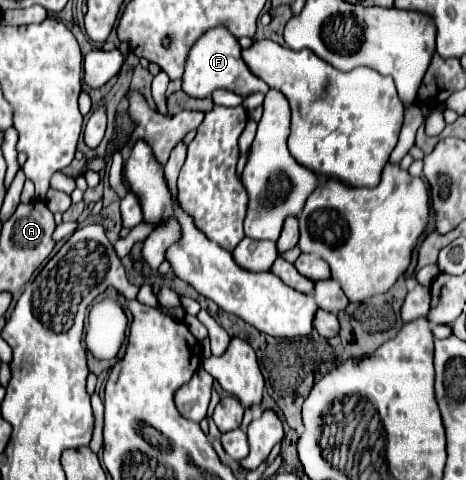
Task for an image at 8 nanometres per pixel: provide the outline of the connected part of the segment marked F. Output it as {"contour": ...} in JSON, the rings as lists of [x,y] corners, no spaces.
{"contour":[[[225,25],[209,29],[189,51],[183,75],[183,91],[191,97],[209,97],[215,89],[229,89],[241,97],[247,97],[263,89],[263,85],[265,83],[261,83],[261,79],[257,79],[257,75],[249,73],[249,67],[245,67],[245,61],[241,59],[241,45],[235,35],[229,35]]]}

